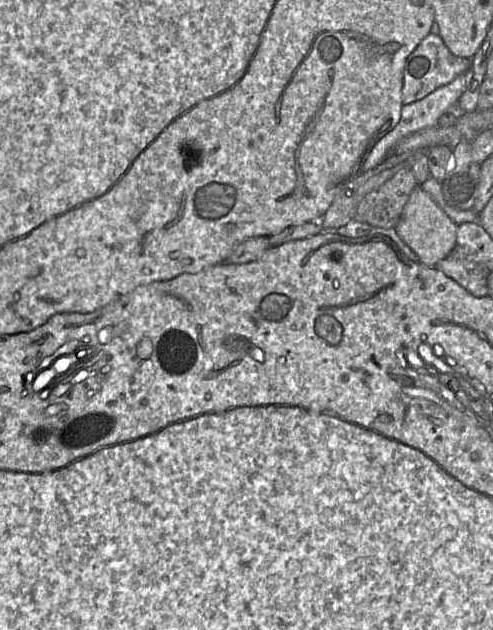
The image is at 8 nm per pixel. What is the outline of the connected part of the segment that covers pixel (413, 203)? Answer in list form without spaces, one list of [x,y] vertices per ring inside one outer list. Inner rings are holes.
[[[418,185],[410,194],[395,230],[403,242],[418,256],[420,263],[434,267],[440,260],[446,258],[454,248],[457,227],[458,225],[421,188],[421,185]]]

